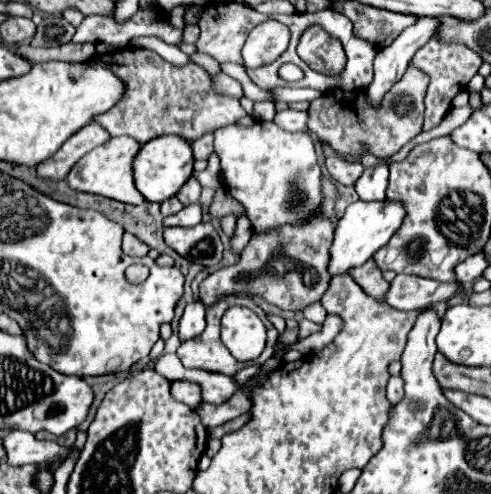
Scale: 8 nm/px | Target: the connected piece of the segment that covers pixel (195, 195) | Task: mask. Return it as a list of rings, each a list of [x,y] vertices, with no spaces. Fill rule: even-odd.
[[[190,176],[188,182],[180,188],[180,192],[178,192],[176,196],[178,196],[178,200],[180,200],[184,206],[188,206],[188,204],[192,204],[192,202],[198,202],[198,198],[200,198],[200,182],[198,182],[194,176]]]

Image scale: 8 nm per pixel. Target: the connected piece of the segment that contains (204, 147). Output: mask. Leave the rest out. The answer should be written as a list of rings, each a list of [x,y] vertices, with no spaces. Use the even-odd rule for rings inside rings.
[[[208,132],[208,134],[204,134],[204,136],[200,136],[200,138],[190,142],[190,148],[192,148],[196,160],[206,160],[210,156],[210,152],[214,150],[212,140],[214,140],[214,136]]]

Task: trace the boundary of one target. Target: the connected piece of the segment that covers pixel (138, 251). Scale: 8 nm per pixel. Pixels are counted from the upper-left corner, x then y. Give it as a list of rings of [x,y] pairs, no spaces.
[[[124,234],[124,242],[122,242],[122,250],[128,254],[128,256],[146,256],[148,254],[148,246],[138,240],[134,234]]]

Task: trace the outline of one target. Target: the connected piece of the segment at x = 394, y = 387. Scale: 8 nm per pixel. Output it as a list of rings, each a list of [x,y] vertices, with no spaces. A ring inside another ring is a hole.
[[[392,376],[390,380],[388,380],[388,386],[386,386],[386,396],[388,396],[388,400],[392,402],[392,404],[396,404],[400,398],[402,398],[402,378],[400,376]]]

